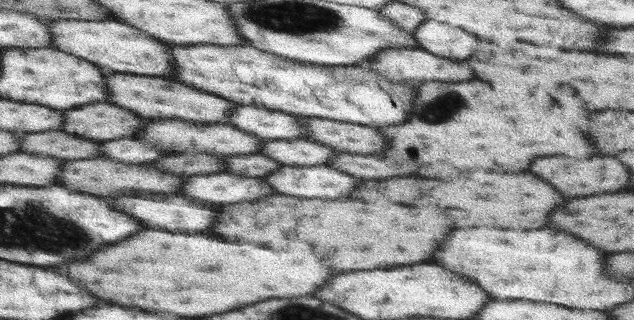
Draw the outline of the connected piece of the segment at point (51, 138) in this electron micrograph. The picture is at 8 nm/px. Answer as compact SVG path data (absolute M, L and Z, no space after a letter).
M66 130L50 131L50 133L30 133L24 135L22 147L31 154L60 159L94 159L102 157L102 143L92 141L90 138L77 136Z

